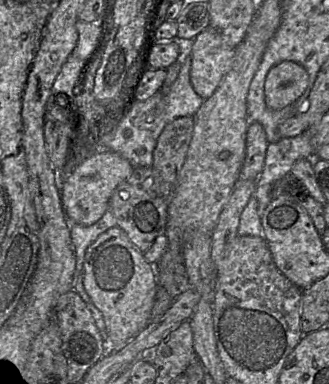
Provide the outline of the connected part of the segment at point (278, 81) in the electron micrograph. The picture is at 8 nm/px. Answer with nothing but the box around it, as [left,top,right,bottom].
[264,60,308,110]

